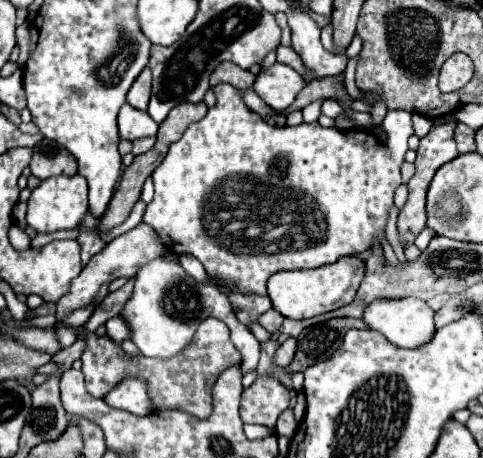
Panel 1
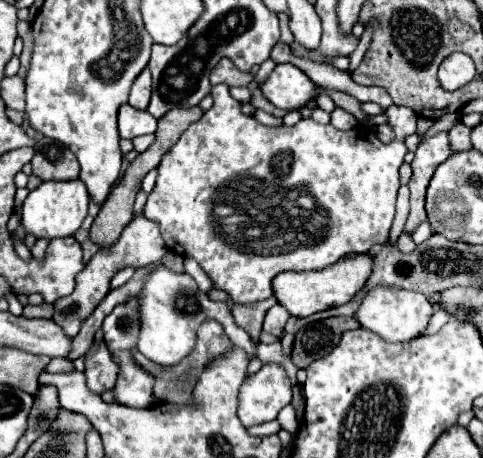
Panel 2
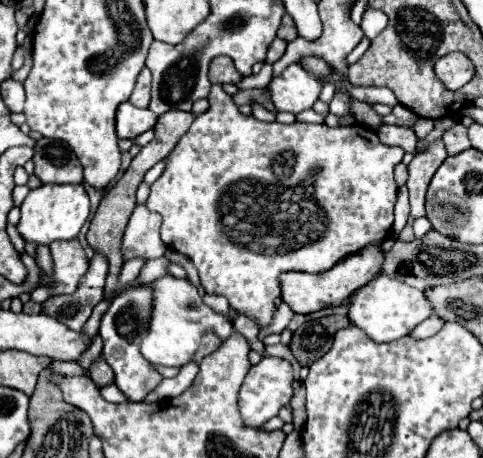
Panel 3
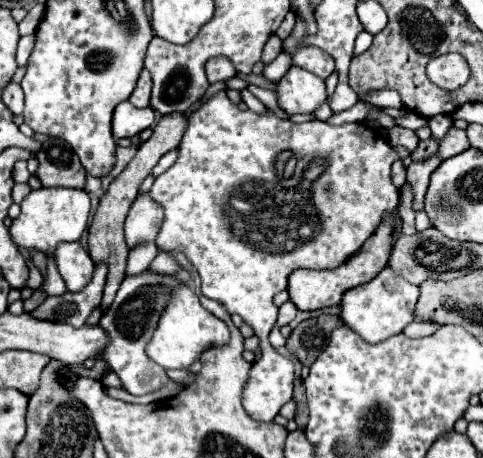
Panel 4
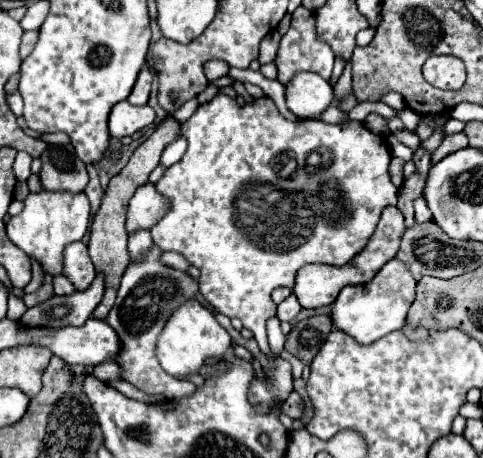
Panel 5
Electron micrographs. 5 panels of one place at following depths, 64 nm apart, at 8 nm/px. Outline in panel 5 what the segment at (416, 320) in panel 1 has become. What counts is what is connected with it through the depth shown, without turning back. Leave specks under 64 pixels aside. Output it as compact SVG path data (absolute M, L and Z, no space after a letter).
M390 260L368 284L346 286L340 292L338 300L332 304L332 320L336 328L354 336L360 344L372 344L384 338L386 334L404 328L406 314L414 298L416 298L416 280L412 280L412 276L408 276L408 272L404 272L404 268L396 264L396 260Z

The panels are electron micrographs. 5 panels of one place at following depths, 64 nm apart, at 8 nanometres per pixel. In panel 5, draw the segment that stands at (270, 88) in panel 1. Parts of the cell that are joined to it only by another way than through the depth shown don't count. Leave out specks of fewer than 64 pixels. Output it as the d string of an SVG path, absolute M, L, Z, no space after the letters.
M298 72L286 84L286 106L300 118L318 118L332 102L334 90L314 72Z

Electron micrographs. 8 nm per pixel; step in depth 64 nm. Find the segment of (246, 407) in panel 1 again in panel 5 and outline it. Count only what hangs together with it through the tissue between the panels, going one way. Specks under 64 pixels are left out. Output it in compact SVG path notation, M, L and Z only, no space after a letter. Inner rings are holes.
M218 94L214 96L210 102L200 104L198 110L192 114L192 118L188 118L182 124L182 136L188 140L188 148L186 154L182 156L180 162L172 164L164 176L156 182L156 190L170 200L170 210L166 212L166 216L160 220L160 224L156 224L156 228L152 228L152 240L160 250L174 250L178 254L182 254L192 266L196 266L200 270L200 292L202 296L222 314L226 314L228 318L240 318L244 328L254 332L254 338L262 350L262 354L270 360L274 360L272 370L262 368L262 376L256 376L256 380L252 380L250 384L250 392L248 392L248 400L252 406L258 408L258 412L268 412L272 410L272 406L284 402L290 392L292 392L292 366L290 362L286 362L282 356L272 354L268 340L266 340L266 322L276 316L276 304L272 302L270 294L276 288L282 286L292 286L296 272L304 266L304 264L330 264L330 266L342 266L346 262L350 262L370 240L370 236L376 230L376 224L380 220L380 214L386 206L394 206L398 200L398 188L392 184L390 174L388 174L388 166L392 160L392 152L388 148L388 142L384 136L372 134L364 122L344 122L344 124L326 124L322 120L300 120L300 122L290 122L286 120L276 104L270 98L260 98L254 104L246 104L246 106L238 106L238 102L226 94ZM312 152L320 152L326 154L324 158L328 160L324 164L324 168L320 168L320 176L308 176L306 172L306 164L308 164L308 156Z

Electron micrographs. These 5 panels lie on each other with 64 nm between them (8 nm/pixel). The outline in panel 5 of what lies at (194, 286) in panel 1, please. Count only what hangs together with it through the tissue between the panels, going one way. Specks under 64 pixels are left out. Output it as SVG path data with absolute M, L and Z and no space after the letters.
M188 298L166 320L164 330L160 332L156 342L156 358L170 376L186 376L196 374L206 358L220 358L230 344L232 344L230 334L218 324L214 314L200 306L196 298Z

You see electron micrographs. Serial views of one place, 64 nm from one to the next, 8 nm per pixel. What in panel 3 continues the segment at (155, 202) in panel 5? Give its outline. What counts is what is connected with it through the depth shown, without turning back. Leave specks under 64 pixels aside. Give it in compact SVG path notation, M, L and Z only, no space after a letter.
M136 206L122 238L122 258L152 260L166 254L166 246L160 240L160 216L146 206Z

